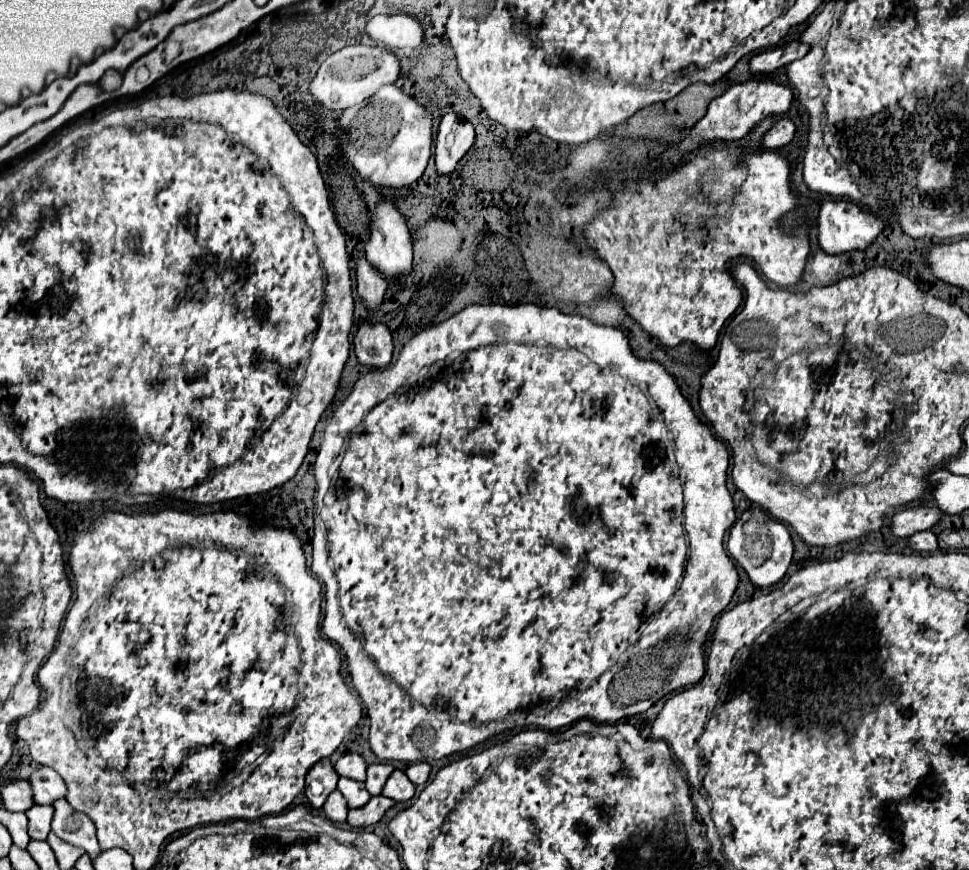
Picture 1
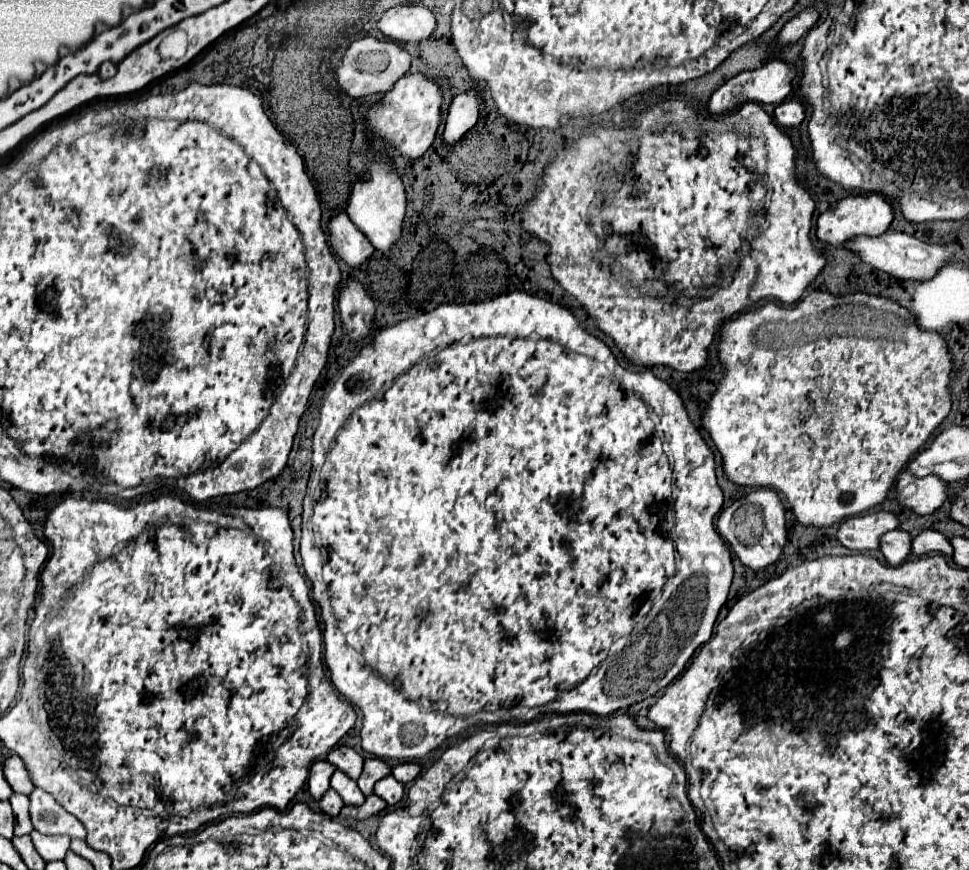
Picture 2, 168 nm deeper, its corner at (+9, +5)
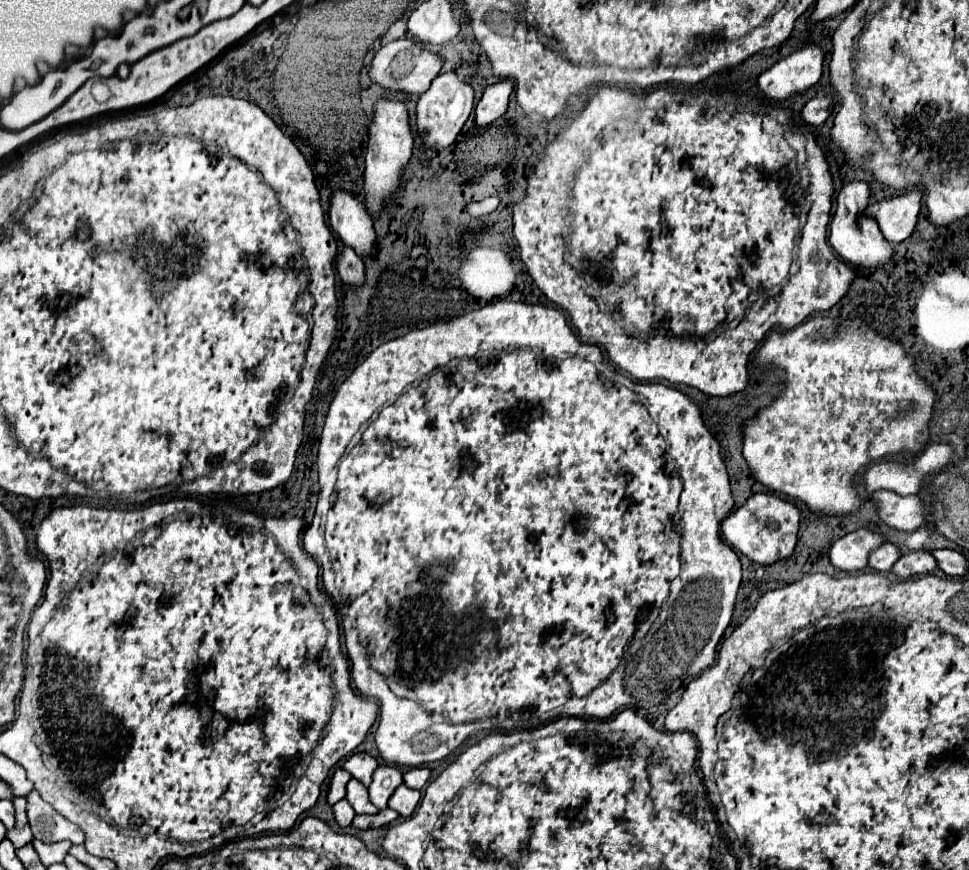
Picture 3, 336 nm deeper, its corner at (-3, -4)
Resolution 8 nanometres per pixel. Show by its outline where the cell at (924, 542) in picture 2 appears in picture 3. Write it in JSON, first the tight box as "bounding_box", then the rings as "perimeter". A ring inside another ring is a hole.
{"bounding_box":[893,551,937,579],"perimeter":[[[913,551],[903,555],[895,565],[893,565],[893,573],[901,579],[909,579],[915,575],[925,575],[937,569],[935,557],[931,555],[931,551]]]}

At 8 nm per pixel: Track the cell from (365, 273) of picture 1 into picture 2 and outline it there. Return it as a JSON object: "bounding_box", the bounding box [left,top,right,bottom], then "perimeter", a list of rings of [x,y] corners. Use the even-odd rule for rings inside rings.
{"bounding_box":[329,212,375,268],"perimeter":[[[339,212],[329,220],[329,242],[333,252],[337,252],[339,258],[343,258],[351,268],[365,262],[375,250],[345,212]]]}

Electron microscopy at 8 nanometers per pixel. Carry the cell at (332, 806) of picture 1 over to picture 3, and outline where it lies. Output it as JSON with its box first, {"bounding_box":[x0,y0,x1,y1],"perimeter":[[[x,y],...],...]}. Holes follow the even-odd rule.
{"bounding_box":[333,799,355,827],"perimeter":[[[341,799],[337,805],[333,805],[333,811],[335,811],[335,821],[341,825],[341,827],[349,827],[353,817],[355,817],[355,811],[353,807],[349,805],[347,799]]]}

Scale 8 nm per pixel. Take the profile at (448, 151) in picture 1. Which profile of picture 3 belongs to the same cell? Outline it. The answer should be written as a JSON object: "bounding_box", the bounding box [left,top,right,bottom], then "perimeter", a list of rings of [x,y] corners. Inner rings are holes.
{"bounding_box":[475,81,513,127],"perimeter":[[[499,81],[495,85],[489,85],[475,107],[475,125],[487,127],[493,121],[497,121],[507,111],[511,91],[513,91],[511,81]]]}

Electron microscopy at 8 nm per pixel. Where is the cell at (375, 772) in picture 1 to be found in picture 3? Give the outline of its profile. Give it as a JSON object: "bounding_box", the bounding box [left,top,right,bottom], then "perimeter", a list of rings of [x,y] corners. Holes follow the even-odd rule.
{"bounding_box":[369,765,403,809],"perimeter":[[[381,765],[377,767],[377,771],[373,773],[373,783],[369,787],[369,797],[371,803],[379,809],[387,807],[389,797],[393,795],[393,791],[403,783],[403,775],[397,767],[391,765]]]}

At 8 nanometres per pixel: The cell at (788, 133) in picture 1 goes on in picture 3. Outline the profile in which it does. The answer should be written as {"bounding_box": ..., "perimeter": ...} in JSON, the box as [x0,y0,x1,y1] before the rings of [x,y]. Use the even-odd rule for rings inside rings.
{"bounding_box":[801,97,833,127],"perimeter":[[[815,97],[809,103],[805,103],[805,107],[801,109],[801,119],[811,127],[819,127],[831,115],[831,107],[833,107],[831,97],[823,97],[823,99]]]}

